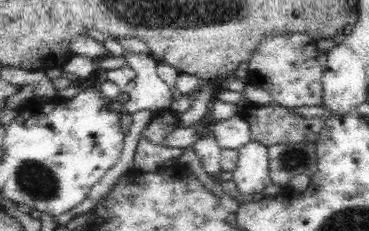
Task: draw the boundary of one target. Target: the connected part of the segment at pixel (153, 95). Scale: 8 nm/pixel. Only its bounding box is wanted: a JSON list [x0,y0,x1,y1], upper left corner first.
[120,53,172,115]

